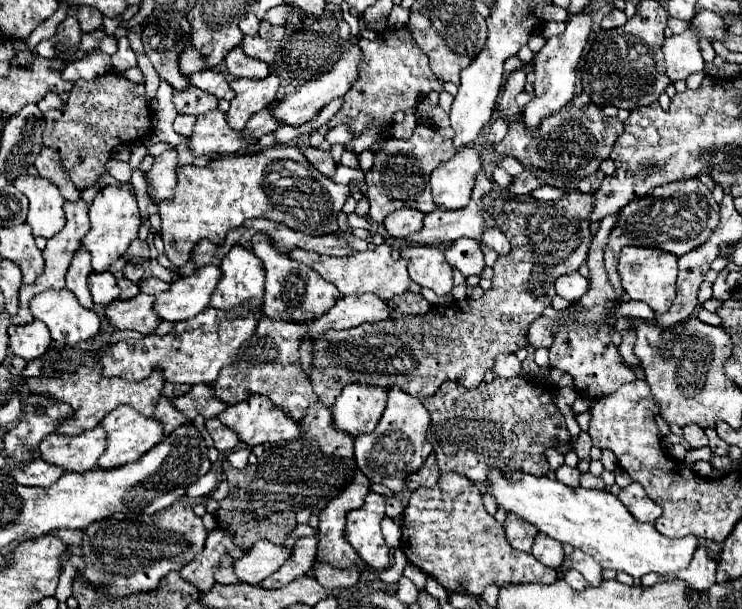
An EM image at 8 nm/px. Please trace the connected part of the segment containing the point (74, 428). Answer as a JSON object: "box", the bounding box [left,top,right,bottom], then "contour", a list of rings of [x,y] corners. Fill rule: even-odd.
{"box":[23,366,163,436],"contour":[[[81,366],[79,372],[67,374],[63,378],[39,376],[23,384],[25,394],[41,394],[41,396],[51,398],[53,402],[63,402],[71,406],[73,416],[67,418],[67,422],[61,422],[57,430],[57,434],[63,434],[63,436],[79,436],[85,430],[93,430],[119,404],[127,404],[143,416],[153,416],[155,404],[161,398],[161,388],[163,388],[163,376],[159,372],[153,372],[149,378],[141,382],[127,382],[121,378],[103,378],[97,368],[89,368],[89,366]]]}

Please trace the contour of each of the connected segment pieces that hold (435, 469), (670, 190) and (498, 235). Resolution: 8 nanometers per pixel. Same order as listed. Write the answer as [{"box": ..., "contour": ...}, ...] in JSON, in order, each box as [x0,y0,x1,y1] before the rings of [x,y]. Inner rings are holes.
[{"box":[405,454,439,492],"contour":[[[431,454],[427,460],[425,460],[425,464],[421,466],[421,470],[419,472],[415,472],[415,474],[411,474],[409,478],[407,478],[407,482],[405,482],[405,488],[409,490],[409,492],[413,492],[413,490],[417,490],[417,488],[429,488],[429,486],[435,486],[437,484],[437,480],[439,480],[439,466],[437,466],[437,462],[435,462],[435,454]]]},{"box":[605,180,719,302],"contour":[[[701,180],[671,182],[667,186],[659,186],[659,188],[651,190],[651,194],[637,198],[635,202],[629,202],[627,206],[623,206],[623,210],[619,210],[619,214],[617,214],[617,224],[613,226],[607,248],[605,248],[605,268],[607,268],[609,280],[615,288],[615,298],[619,298],[619,302],[629,300],[619,282],[619,274],[615,272],[617,256],[623,246],[659,248],[659,250],[671,252],[679,258],[679,256],[687,254],[689,250],[701,246],[701,242],[705,242],[711,236],[717,222],[719,222],[719,204],[713,200],[711,190],[707,190]]]},{"box":[481,226,511,254],"contour":[[[493,226],[491,230],[487,230],[487,234],[485,234],[481,240],[483,240],[489,248],[493,248],[497,254],[507,254],[507,252],[511,250],[505,234],[503,234],[497,226]]]}]

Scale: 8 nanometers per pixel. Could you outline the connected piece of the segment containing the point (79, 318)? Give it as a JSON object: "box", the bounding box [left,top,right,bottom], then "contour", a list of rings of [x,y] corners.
{"box":[29,290,99,344],"contour":[[[47,290],[29,302],[31,314],[47,324],[51,338],[59,344],[77,344],[99,332],[99,316],[83,308],[69,290]]]}

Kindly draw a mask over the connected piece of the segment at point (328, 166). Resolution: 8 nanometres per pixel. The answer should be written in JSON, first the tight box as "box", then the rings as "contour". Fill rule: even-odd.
{"box":[303,148,337,178],"contour":[[[307,148],[303,154],[305,154],[305,158],[307,158],[321,174],[333,178],[337,164],[333,162],[333,158],[331,158],[329,152],[323,152],[323,150],[317,150],[317,148]]]}

